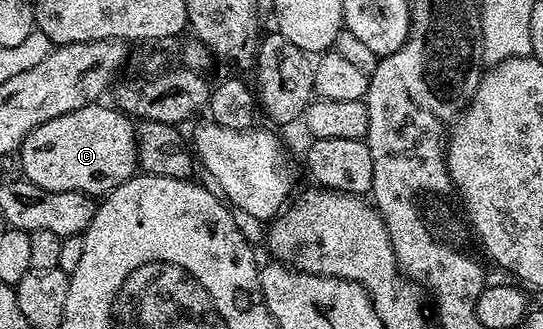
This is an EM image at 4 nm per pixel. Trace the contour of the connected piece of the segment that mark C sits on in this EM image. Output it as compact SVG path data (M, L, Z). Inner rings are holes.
M99 101L90 103L33 129L17 152L23 166L22 178L53 193L76 191L103 197L136 174L139 165L136 124L114 106L103 105Z

